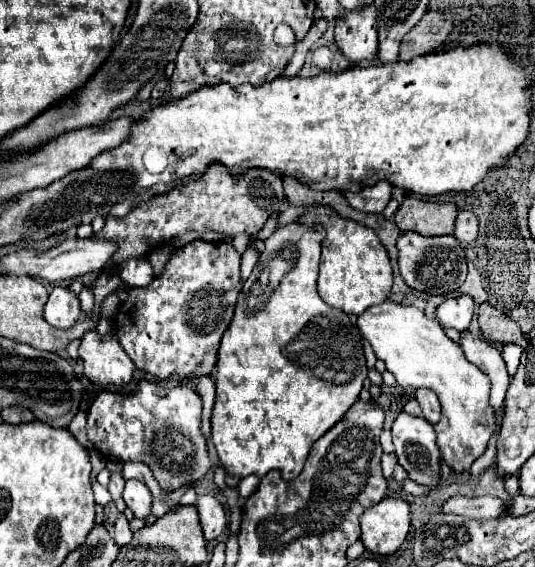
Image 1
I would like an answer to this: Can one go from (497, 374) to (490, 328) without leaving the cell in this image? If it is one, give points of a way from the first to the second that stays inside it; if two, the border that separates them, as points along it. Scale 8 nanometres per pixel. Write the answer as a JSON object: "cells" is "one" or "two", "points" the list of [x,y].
{"cells":"two","points":[[481,335],[483,336],[483,338],[485,338],[485,340],[487,340],[487,342],[490,342],[491,344],[494,344],[496,347],[501,348]]}

